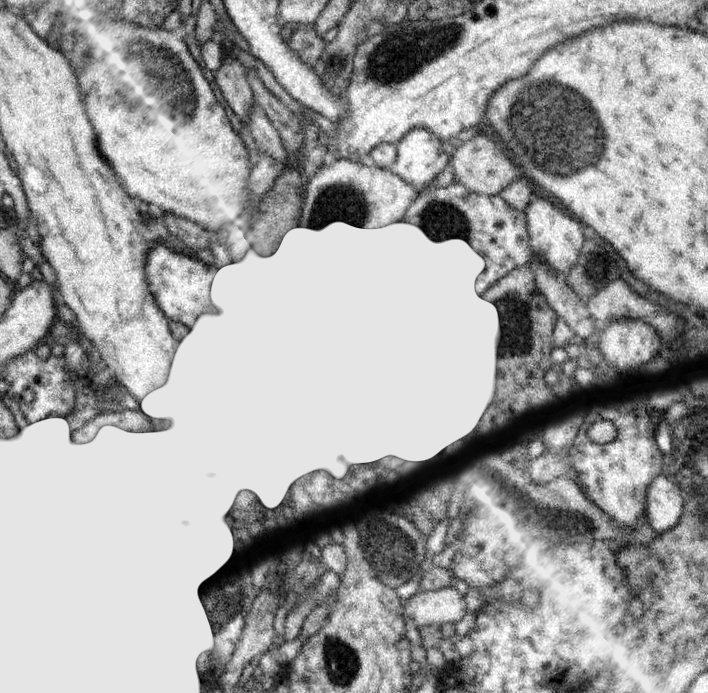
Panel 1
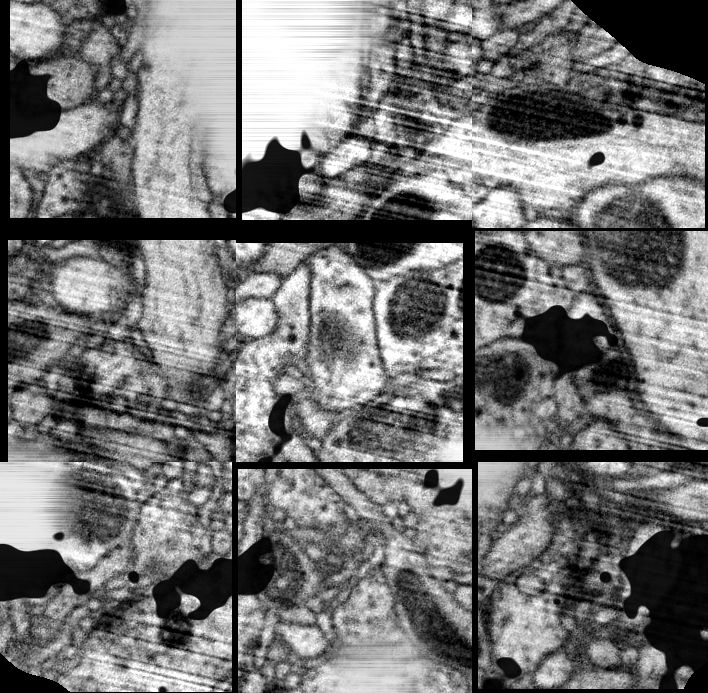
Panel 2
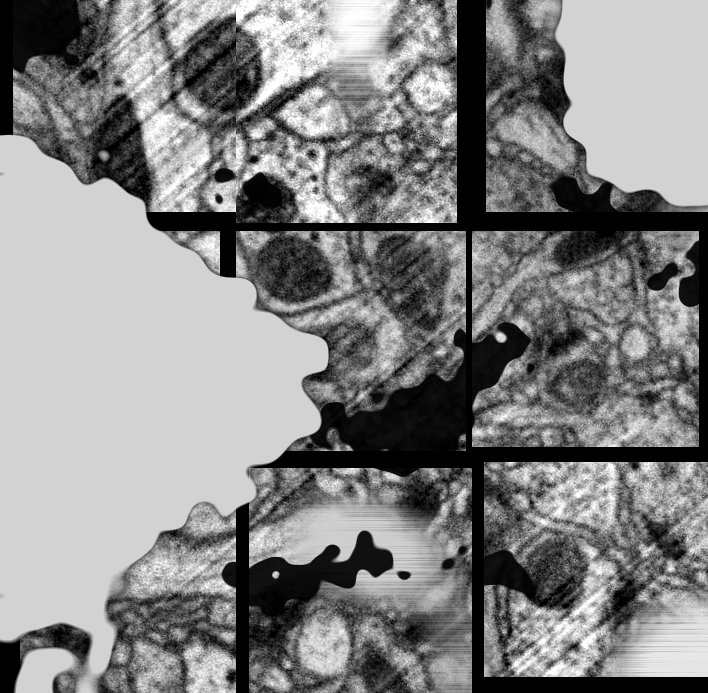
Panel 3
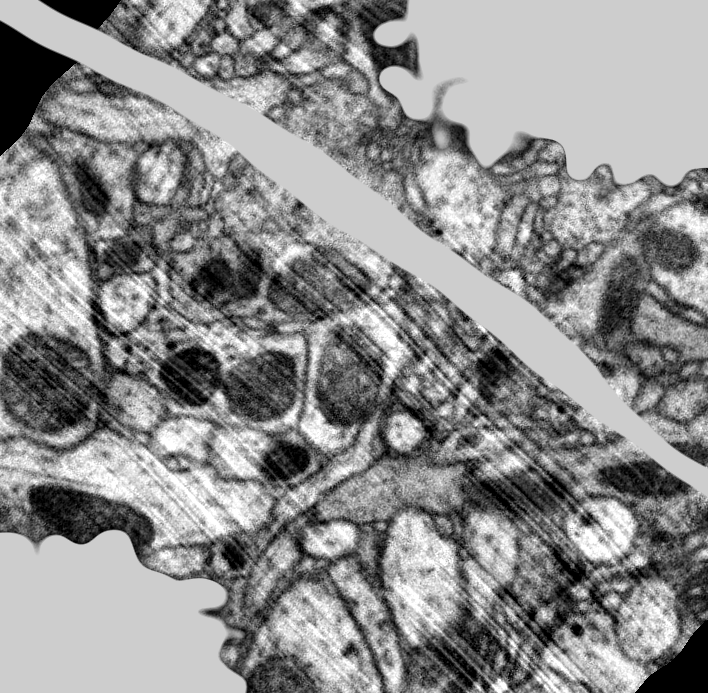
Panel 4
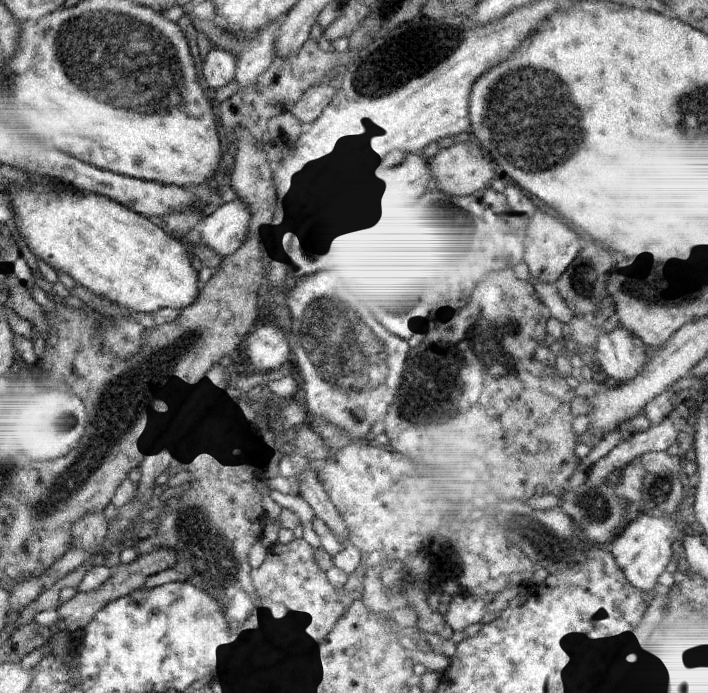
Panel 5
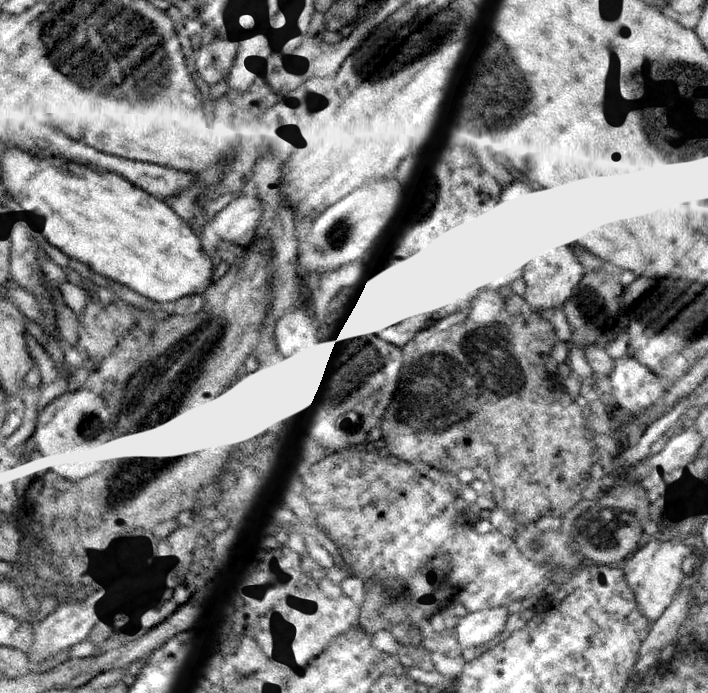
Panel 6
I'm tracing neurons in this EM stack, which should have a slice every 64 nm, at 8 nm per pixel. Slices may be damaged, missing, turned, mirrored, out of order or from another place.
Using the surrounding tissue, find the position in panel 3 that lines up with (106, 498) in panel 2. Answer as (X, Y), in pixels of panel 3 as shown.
(544, 555)

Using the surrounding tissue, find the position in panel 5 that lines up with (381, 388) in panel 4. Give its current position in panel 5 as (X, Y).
(311, 360)

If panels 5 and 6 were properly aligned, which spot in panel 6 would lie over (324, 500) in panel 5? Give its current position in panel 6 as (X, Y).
(311, 508)

